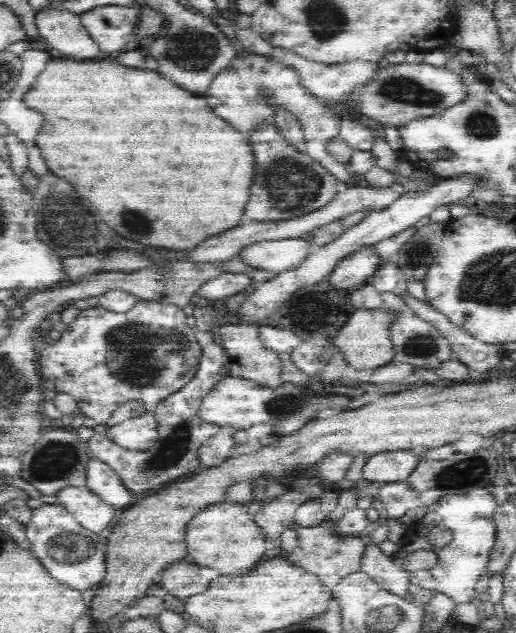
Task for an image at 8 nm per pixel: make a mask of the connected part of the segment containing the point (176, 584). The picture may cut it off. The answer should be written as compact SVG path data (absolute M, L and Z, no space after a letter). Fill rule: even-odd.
M182 558L180 562L172 562L162 570L158 582L162 584L162 590L176 596L184 602L184 598L200 594L208 588L208 582L200 576L200 566L186 562L188 558Z

